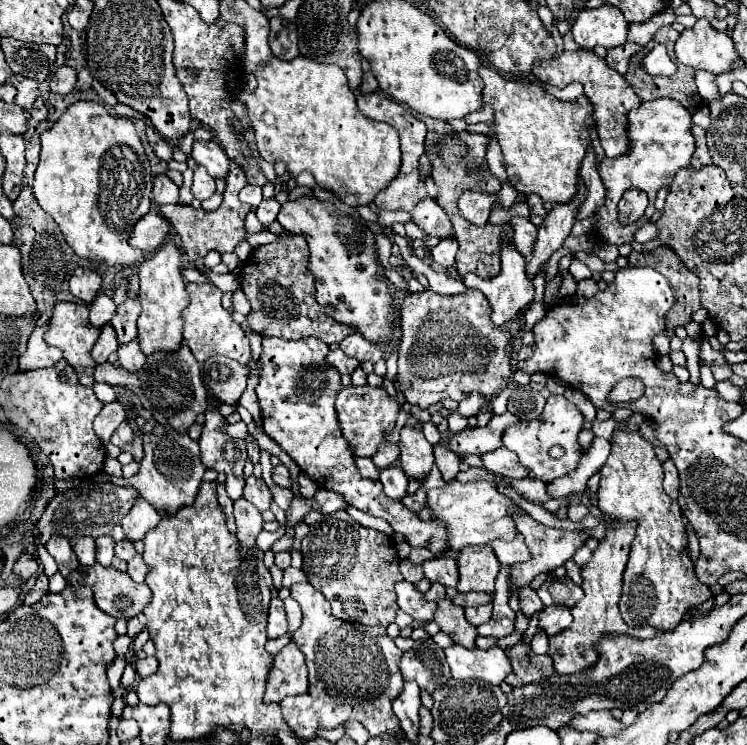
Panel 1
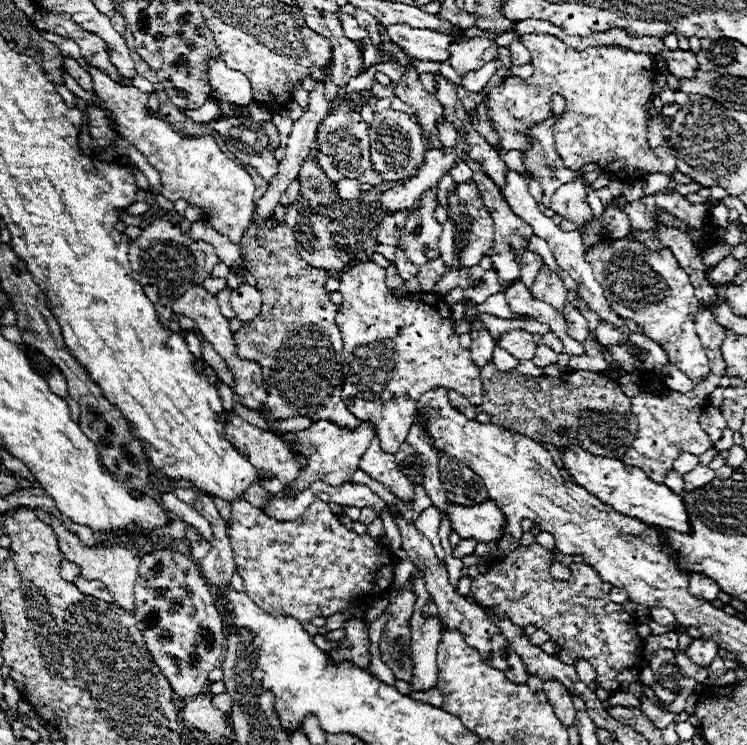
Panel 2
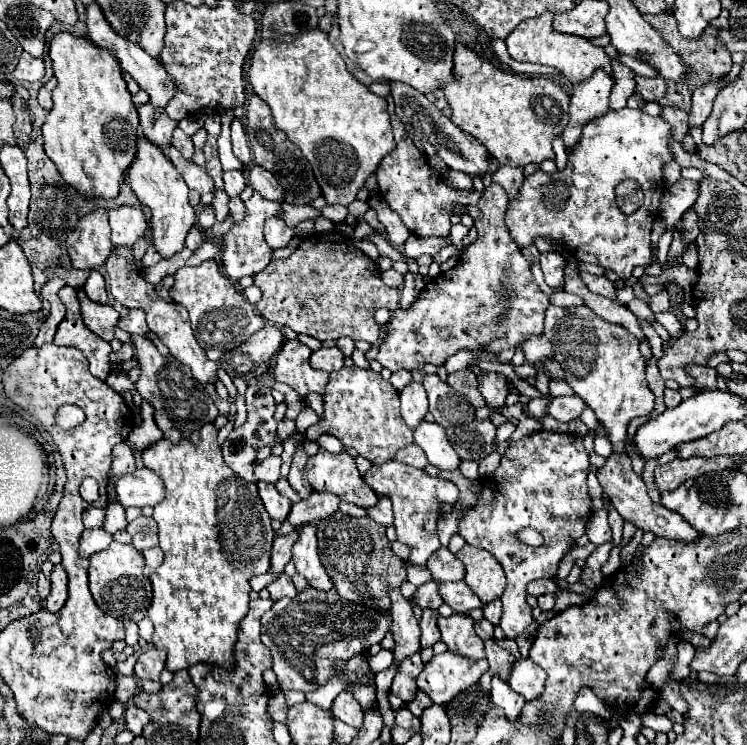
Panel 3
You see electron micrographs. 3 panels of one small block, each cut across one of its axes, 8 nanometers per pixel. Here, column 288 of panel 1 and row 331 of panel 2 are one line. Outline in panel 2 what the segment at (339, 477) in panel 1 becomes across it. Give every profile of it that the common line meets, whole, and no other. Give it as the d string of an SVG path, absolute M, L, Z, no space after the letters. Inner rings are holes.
M360 262L344 270L340 274L340 294L344 296L344 300L338 306L336 322L344 340L342 398L344 398L346 408L356 418L370 418L374 422L376 436L380 440L380 446L386 452L394 454L400 448L400 444L406 442L408 430L412 426L416 402L420 394L430 388L444 386L448 390L456 390L458 394L464 394L470 400L470 404L480 406L482 402L480 368L474 366L470 358L470 350L460 346L458 334L454 332L452 310L440 294L416 292L416 294L408 294L406 298L398 298L386 286L386 268L374 262Z

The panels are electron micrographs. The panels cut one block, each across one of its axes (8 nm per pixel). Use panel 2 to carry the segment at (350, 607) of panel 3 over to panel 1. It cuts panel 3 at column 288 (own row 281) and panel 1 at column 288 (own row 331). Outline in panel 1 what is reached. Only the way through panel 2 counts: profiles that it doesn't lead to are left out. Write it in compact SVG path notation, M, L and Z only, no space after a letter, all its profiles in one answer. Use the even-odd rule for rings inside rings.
M288 642L272 662L272 670L268 672L268 682L266 682L266 692L264 692L264 702L280 702L284 696L290 694L302 694L308 690L308 672L304 664L304 654L298 650L294 642Z

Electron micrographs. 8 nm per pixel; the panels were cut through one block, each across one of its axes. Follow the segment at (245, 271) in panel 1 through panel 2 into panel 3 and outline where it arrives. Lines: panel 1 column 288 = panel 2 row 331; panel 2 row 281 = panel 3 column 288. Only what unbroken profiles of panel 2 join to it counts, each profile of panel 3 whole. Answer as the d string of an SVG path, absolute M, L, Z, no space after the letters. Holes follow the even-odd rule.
M330 232L320 234L314 242L314 234L308 234L298 250L284 258L284 260L272 260L266 270L254 276L254 284L262 290L262 300L258 302L258 312L262 318L276 326L288 326L298 334L314 336L316 340L338 340L340 336L350 336L352 340L366 340L370 344L376 344L380 338L380 326L374 322L374 312L378 308L396 310L400 302L398 288L390 288L380 280L380 272L362 250L358 250L352 240L344 234Z

